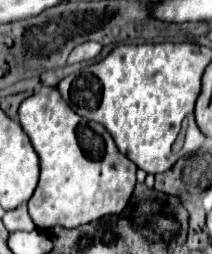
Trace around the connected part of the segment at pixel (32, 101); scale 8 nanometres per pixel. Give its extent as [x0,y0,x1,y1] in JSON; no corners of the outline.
[20,88,138,230]

